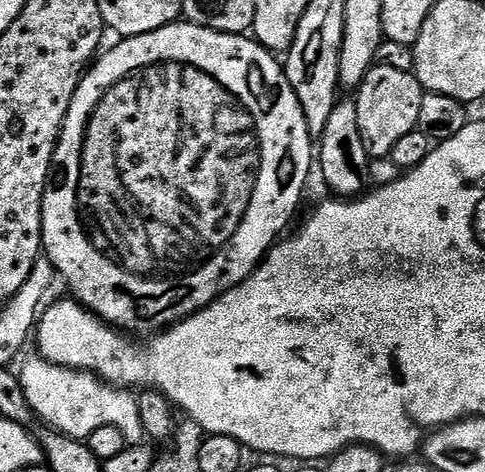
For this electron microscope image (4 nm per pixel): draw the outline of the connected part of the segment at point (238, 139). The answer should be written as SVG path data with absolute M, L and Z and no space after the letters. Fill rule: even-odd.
M178 20L171 26L164 26L155 32L147 32L143 36L121 38L118 43L118 46L111 47L105 55L102 53L86 69L85 73L82 74L81 83L75 88L75 96L71 100L71 108L67 108L67 116L61 125L61 135L53 153L51 177L48 186L45 187L45 195L43 196L43 204L41 205L41 245L43 247L44 257L49 258L53 267L57 269L60 281L62 283L65 281L69 285L69 290L73 293L70 295L76 301L80 302L86 310L96 314L102 322L109 323L110 326L116 328L118 331L128 332L133 336L153 336L168 327L177 325L177 323L183 321L185 318L190 318L193 314L199 313L200 310L207 308L219 296L223 296L223 292L227 292L231 288L243 284L243 280L247 280L257 271L257 267L261 265L265 255L273 249L278 239L290 229L290 227L288 228L289 217L296 212L297 205L301 202L301 193L304 192L305 185L309 182L309 169L312 166L314 169L315 166L315 138L314 135L309 133L307 120L303 116L303 108L299 104L299 100L287 80L282 63L278 59L276 62L273 59L276 57L252 37L246 36L245 34L221 34L217 30L208 30L205 26L195 26L188 20ZM89 90L105 90L105 95L98 100L97 107L94 108L93 115L90 118Z

